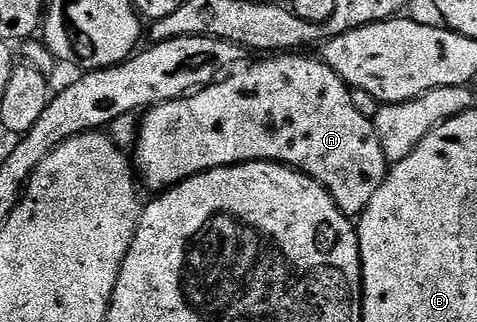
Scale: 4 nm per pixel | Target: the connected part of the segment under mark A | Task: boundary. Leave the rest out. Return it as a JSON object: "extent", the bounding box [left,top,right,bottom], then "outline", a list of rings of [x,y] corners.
{"extent":[135,54,387,218],"outline":[[[269,54],[264,58],[257,58],[254,64],[249,64],[246,68],[238,67],[230,71],[220,82],[208,84],[206,88],[198,88],[197,91],[189,93],[187,96],[180,96],[177,100],[168,100],[162,104],[155,105],[148,109],[140,117],[140,128],[135,147],[135,172],[140,183],[145,184],[153,191],[153,194],[160,194],[168,189],[174,188],[177,184],[189,180],[192,176],[197,176],[201,172],[210,172],[216,168],[229,168],[232,164],[250,164],[256,160],[271,160],[279,164],[285,164],[289,168],[295,168],[299,172],[305,173],[315,182],[319,182],[325,189],[333,195],[333,201],[339,206],[339,210],[344,216],[350,218],[360,217],[363,210],[367,210],[367,202],[375,198],[375,190],[383,186],[387,175],[387,161],[383,154],[383,146],[379,146],[377,131],[373,129],[373,122],[370,117],[359,114],[355,106],[351,103],[351,89],[331,66],[327,66],[325,61],[313,54]]]}

